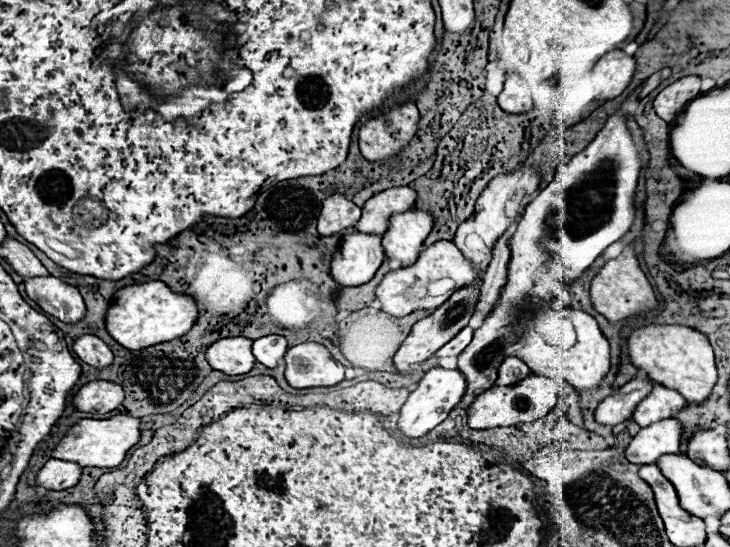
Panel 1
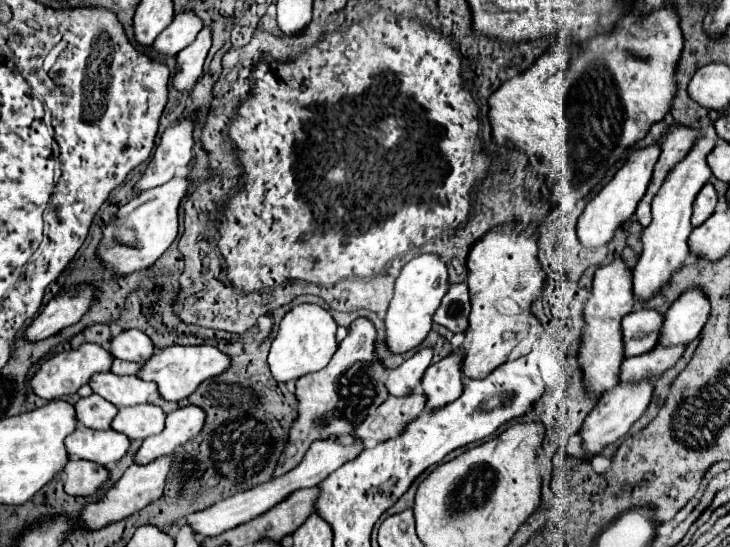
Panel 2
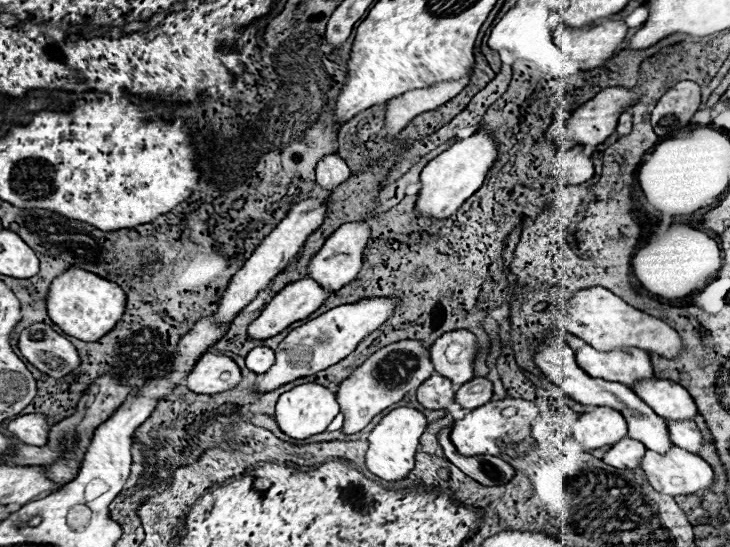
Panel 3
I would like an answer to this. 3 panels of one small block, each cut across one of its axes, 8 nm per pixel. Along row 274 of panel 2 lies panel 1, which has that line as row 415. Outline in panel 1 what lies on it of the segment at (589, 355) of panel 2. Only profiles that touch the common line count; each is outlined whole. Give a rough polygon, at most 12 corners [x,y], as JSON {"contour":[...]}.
{"contour":[[630,380],[596,408],[596,422],[616,426],[652,390],[650,380]]}

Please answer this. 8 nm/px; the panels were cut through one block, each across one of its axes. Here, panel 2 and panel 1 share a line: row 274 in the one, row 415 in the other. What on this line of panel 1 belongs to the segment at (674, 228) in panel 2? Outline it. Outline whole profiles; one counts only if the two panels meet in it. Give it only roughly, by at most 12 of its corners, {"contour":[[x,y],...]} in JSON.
{"contour":[[662,384],[636,406],[632,418],[642,428],[672,418],[686,400]]}

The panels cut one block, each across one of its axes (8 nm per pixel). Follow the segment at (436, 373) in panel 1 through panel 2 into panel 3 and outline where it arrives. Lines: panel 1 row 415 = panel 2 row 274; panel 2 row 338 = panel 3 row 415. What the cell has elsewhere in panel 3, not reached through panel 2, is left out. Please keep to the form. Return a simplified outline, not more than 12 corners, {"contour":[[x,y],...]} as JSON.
{"contour":[[386,414],[368,436],[366,468],[398,482],[414,466],[426,418]]}

